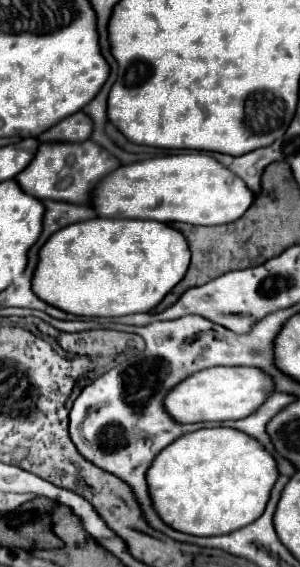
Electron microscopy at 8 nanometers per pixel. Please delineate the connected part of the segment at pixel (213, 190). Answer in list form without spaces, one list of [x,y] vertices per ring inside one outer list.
[[[186,153],[122,165],[122,171],[114,171],[114,175],[98,187],[98,207],[94,207],[94,211],[100,217],[226,225],[240,219],[252,203],[254,193],[234,171],[206,153]]]

